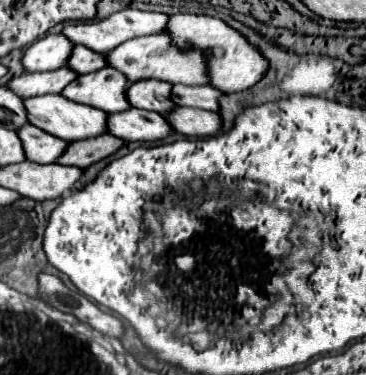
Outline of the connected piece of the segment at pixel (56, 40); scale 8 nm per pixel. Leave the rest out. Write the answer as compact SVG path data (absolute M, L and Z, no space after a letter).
M47 34L33 42L21 58L25 72L45 72L63 68L67 58L71 56L73 44L61 34Z

